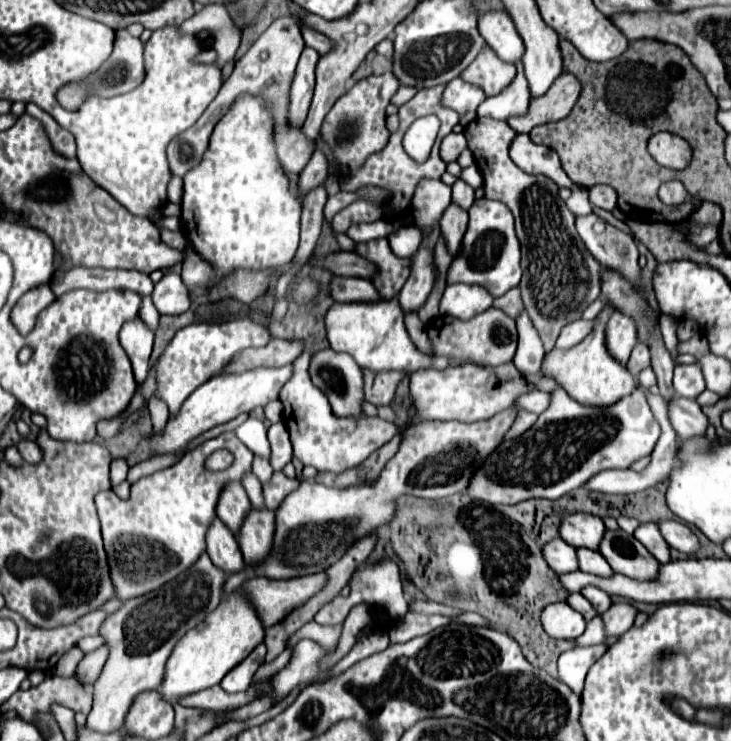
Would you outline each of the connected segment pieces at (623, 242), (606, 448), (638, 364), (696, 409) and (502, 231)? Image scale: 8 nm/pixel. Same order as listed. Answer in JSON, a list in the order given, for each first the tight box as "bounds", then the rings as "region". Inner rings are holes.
[{"bounds":[575,212,645,298],"region":[[[593,212],[587,216],[575,216],[575,228],[595,260],[603,268],[617,270],[625,278],[629,278],[635,290],[645,298],[645,292],[639,286],[641,268],[637,264],[639,252],[633,236],[613,228]]]},{"bounds":[467,388,661,504],"region":[[[557,388],[551,392],[549,408],[539,414],[533,428],[529,428],[521,438],[505,440],[493,452],[493,456],[489,456],[489,460],[477,470],[477,474],[473,476],[473,482],[467,488],[467,496],[487,504],[517,504],[529,498],[557,500],[563,494],[575,488],[581,488],[589,478],[593,478],[601,470],[629,468],[635,460],[649,456],[653,452],[653,446],[659,434],[661,434],[661,428],[647,404],[643,390],[635,390],[633,396],[625,396],[613,406],[589,408],[573,402],[563,388]]]},{"bounds":[627,344,651,376],"region":[[[637,344],[637,346],[633,348],[633,354],[631,354],[629,362],[627,362],[629,372],[631,372],[633,376],[637,376],[641,370],[645,370],[645,368],[649,368],[649,366],[651,366],[649,348],[647,348],[645,344]]]},{"bounds":[667,396,709,440],"region":[[[677,396],[673,402],[667,404],[667,408],[669,408],[669,420],[671,420],[679,440],[689,440],[697,434],[705,436],[709,420],[695,400]]]},{"bounds":[447,198,521,296],"region":[[[481,198],[475,200],[469,208],[469,228],[461,240],[461,248],[453,258],[447,270],[447,282],[463,282],[463,284],[479,284],[489,290],[491,296],[503,296],[507,290],[515,288],[521,280],[521,252],[515,236],[513,214],[511,210],[499,202]]]}]

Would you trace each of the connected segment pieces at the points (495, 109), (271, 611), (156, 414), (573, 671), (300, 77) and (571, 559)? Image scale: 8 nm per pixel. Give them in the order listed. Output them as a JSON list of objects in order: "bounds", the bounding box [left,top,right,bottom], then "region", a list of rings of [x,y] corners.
[{"bounds":[477,62,529,120],"region":[[[517,62],[517,76],[513,78],[513,82],[503,88],[499,94],[495,96],[487,96],[479,108],[477,108],[477,116],[489,116],[495,120],[507,120],[511,116],[521,116],[525,114],[527,106],[529,106],[529,84],[527,78],[523,74],[523,62]]]},{"bounds":[241,572,327,628],"region":[[[325,572],[289,580],[251,578],[249,582],[245,582],[245,586],[241,586],[241,592],[245,592],[253,600],[253,606],[263,626],[267,628],[281,622],[281,618],[285,618],[297,606],[305,604],[309,598],[321,592],[327,584],[325,578]]]},{"bounds":[149,394,169,430],"region":[[[153,394],[153,396],[149,398],[149,412],[151,412],[153,428],[155,428],[155,430],[163,430],[167,418],[169,418],[169,410],[167,410],[167,404],[157,398],[157,394]]]},{"bounds":[559,644,607,692],"region":[[[593,644],[587,648],[571,648],[559,656],[559,680],[573,692],[583,692],[583,682],[589,668],[607,652],[607,644]]]},{"bounds":[287,46,319,128],"region":[[[305,46],[295,78],[291,84],[291,96],[289,96],[289,114],[287,122],[291,128],[299,128],[305,122],[307,110],[311,106],[311,96],[313,96],[313,86],[315,86],[315,64],[319,60],[319,54],[313,48]]]},{"bounds":[543,538,577,574],"region":[[[555,538],[553,542],[547,542],[543,546],[543,558],[549,564],[551,570],[555,570],[557,574],[565,574],[565,572],[573,572],[577,570],[577,554],[575,548],[569,546],[567,542],[563,542],[561,538]]]}]

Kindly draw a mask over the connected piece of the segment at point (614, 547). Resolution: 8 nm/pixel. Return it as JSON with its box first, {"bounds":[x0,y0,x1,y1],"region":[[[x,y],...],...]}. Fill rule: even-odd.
{"bounds":[599,530,659,580],"region":[[[605,530],[599,544],[599,554],[609,562],[613,572],[625,574],[637,580],[649,580],[657,576],[659,562],[647,552],[647,548],[631,534],[619,530]]]}

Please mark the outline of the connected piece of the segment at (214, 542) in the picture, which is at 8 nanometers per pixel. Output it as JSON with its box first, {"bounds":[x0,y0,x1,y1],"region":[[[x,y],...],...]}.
{"bounds":[205,518,245,574],"region":[[[219,518],[211,522],[205,540],[207,540],[207,554],[217,568],[223,568],[229,574],[245,568],[243,554],[239,550],[235,534]]]}

